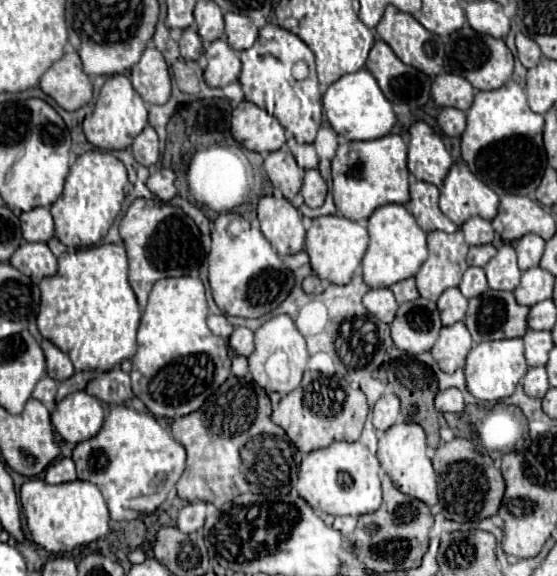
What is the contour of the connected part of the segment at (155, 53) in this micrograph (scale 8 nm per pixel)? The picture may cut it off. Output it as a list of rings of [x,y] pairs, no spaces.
[[[145,48],[141,60],[131,70],[131,82],[147,104],[165,104],[169,100],[171,76],[165,58],[157,48]]]

